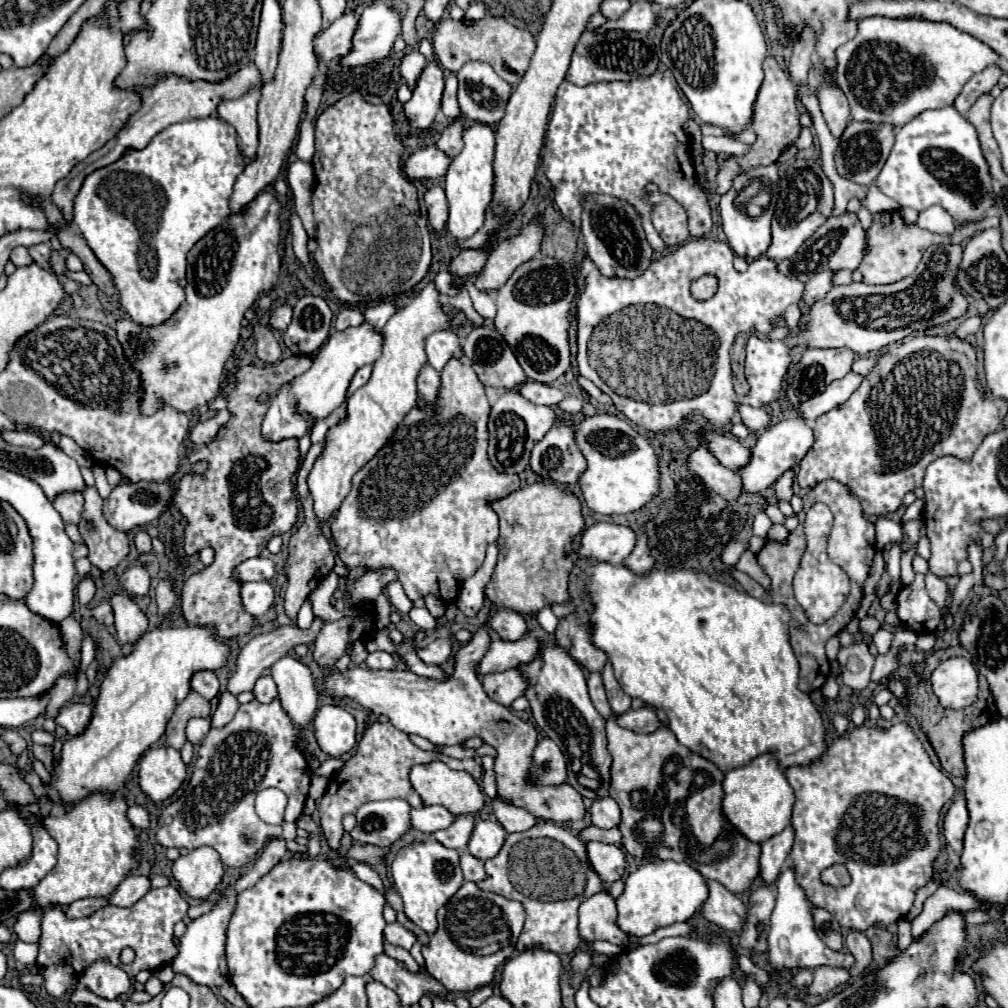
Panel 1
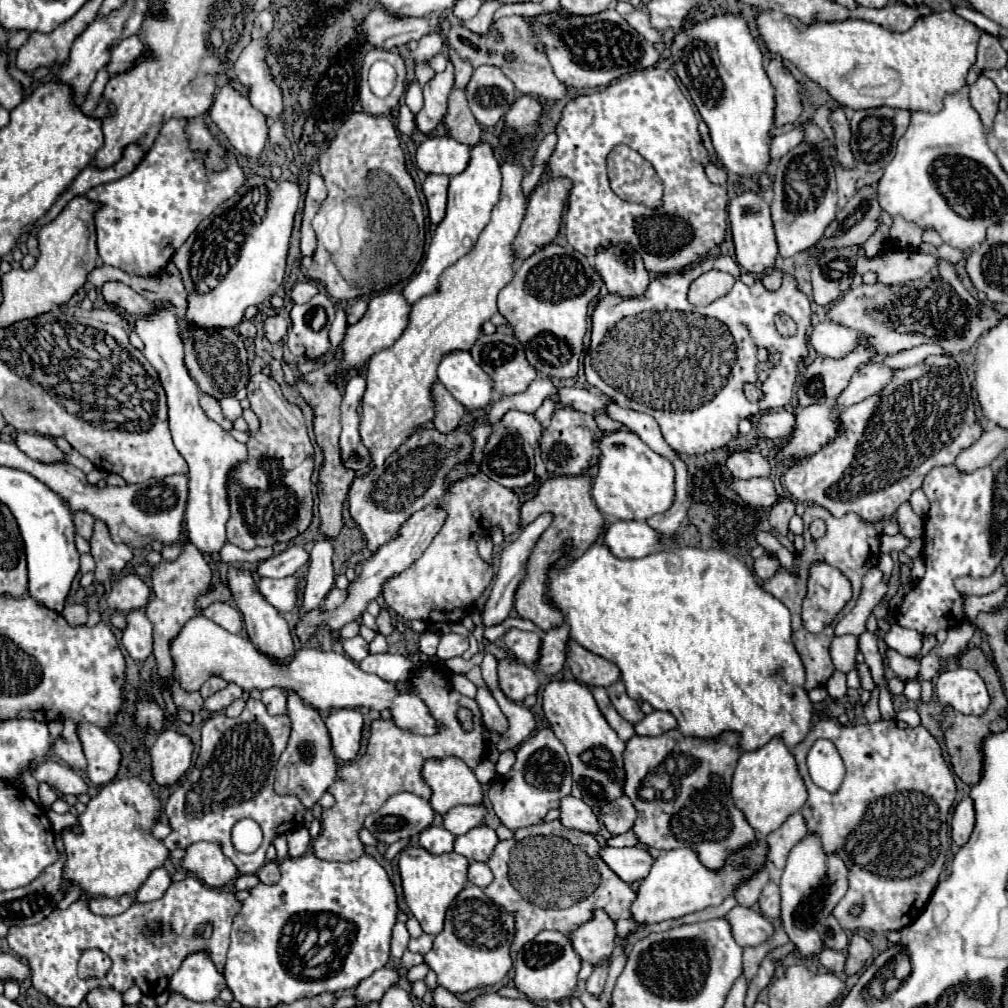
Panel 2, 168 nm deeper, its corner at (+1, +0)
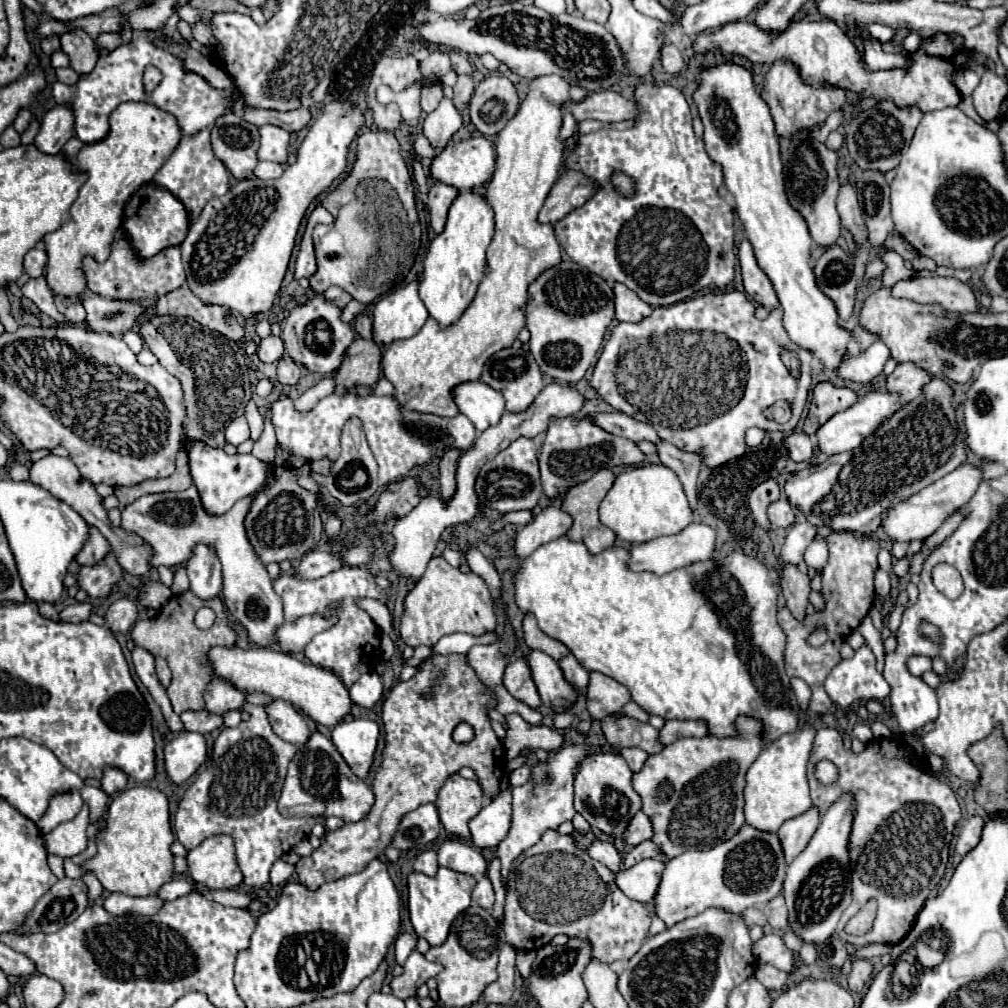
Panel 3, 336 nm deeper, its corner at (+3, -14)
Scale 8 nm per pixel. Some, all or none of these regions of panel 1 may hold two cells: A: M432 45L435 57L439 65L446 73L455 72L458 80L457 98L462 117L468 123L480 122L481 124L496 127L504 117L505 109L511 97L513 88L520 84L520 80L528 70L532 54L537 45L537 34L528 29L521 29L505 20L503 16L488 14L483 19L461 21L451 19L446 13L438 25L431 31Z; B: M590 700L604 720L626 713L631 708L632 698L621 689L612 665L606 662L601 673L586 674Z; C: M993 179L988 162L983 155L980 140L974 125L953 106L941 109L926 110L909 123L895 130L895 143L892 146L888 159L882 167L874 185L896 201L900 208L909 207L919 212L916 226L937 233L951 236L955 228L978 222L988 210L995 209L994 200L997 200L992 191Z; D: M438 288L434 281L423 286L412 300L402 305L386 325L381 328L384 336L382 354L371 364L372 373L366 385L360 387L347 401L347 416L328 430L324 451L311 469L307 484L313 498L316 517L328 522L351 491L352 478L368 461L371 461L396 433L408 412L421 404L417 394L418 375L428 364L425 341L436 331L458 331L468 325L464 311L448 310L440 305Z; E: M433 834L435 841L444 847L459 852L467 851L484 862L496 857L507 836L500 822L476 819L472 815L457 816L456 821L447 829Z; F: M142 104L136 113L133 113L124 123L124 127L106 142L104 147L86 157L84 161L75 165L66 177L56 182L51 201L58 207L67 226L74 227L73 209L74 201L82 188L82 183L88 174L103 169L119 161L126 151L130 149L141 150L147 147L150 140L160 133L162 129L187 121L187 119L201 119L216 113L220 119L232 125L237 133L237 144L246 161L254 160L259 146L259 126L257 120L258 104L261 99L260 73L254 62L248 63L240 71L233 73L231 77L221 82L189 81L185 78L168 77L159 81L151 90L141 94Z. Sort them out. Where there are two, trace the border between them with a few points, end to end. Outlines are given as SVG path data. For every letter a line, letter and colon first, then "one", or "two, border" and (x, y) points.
A: two, border (455, 72), (470, 60), (481, 60), (487, 62), (497, 74), (513, 87)
B: two, border (601, 674), (606, 698), (614, 715)
C: two, border (919, 212), (928, 206), (938, 204), (951, 217), (955, 227)
D: one
E: two, border (476, 819), (467, 841), (466, 850)
F: two, border (259, 87), (252, 87), (234, 98), (223, 98), (217, 104), (216, 112)

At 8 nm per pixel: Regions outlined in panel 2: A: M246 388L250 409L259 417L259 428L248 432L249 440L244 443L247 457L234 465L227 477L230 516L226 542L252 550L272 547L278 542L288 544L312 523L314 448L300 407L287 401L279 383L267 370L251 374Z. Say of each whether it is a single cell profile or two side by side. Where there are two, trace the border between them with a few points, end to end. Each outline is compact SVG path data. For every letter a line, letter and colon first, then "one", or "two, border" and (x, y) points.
A: one

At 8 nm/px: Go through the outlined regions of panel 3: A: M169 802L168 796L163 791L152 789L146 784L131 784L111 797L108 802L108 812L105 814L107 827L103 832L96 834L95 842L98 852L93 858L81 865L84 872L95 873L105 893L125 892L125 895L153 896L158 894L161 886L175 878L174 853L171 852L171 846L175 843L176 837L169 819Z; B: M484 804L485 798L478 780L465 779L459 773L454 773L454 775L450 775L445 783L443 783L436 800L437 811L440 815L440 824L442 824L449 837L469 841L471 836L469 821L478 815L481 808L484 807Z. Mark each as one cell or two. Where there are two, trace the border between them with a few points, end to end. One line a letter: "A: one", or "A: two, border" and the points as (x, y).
A: one
B: one

